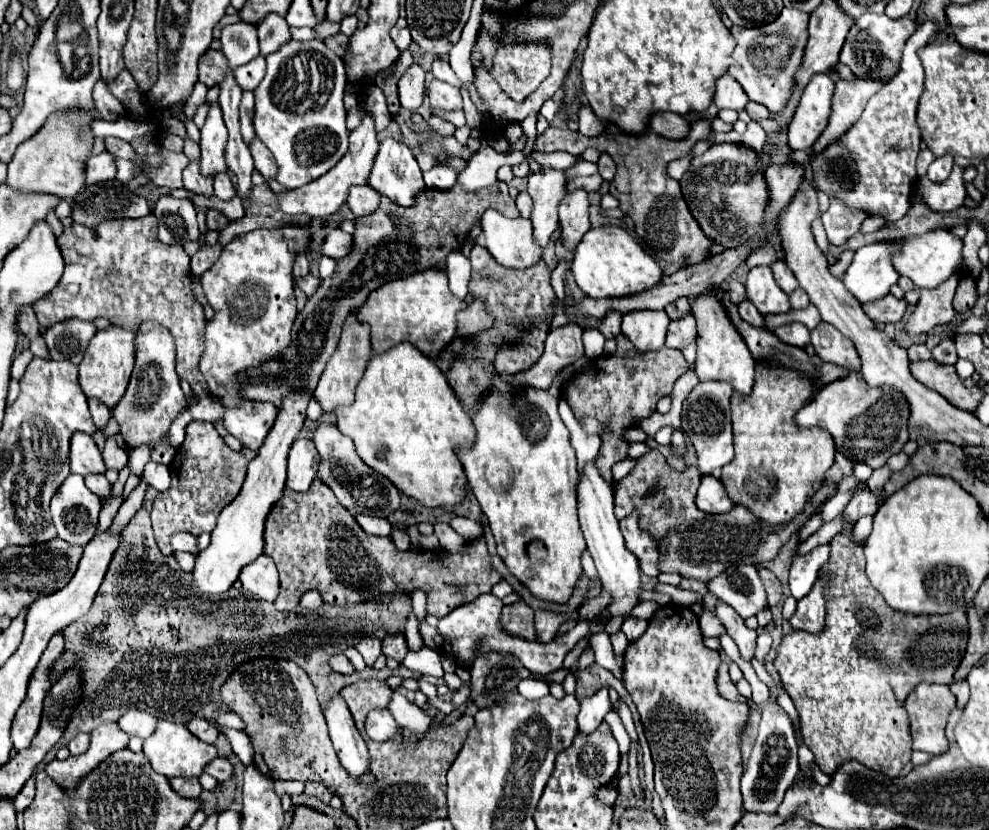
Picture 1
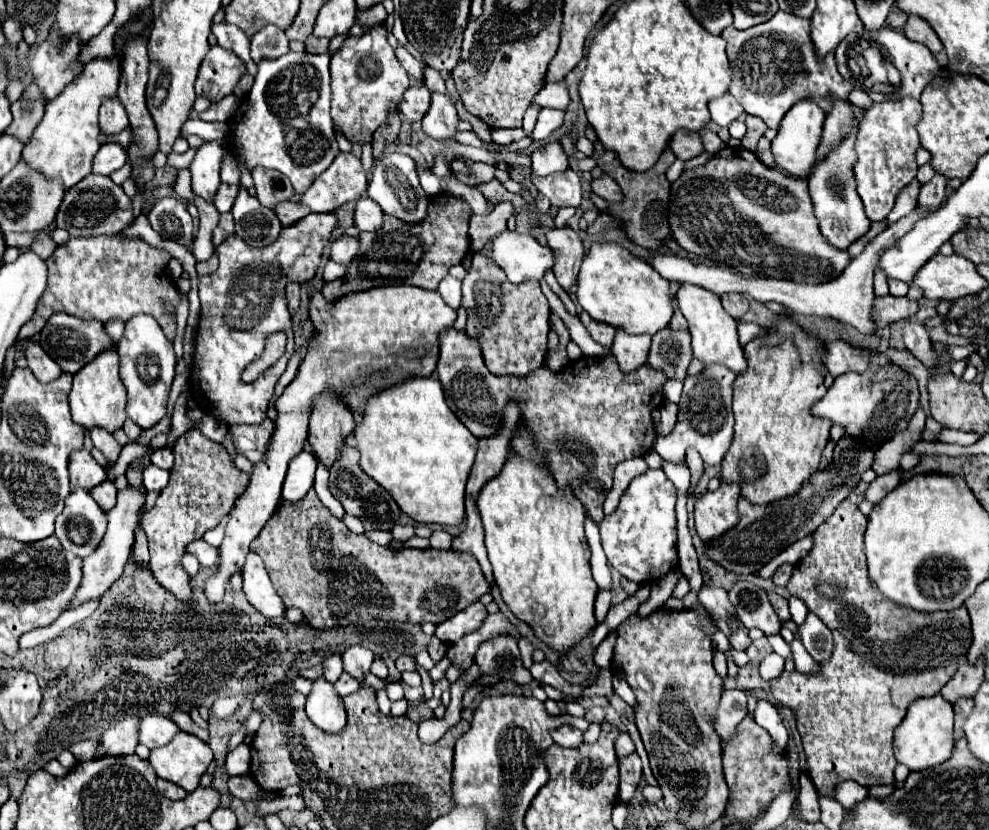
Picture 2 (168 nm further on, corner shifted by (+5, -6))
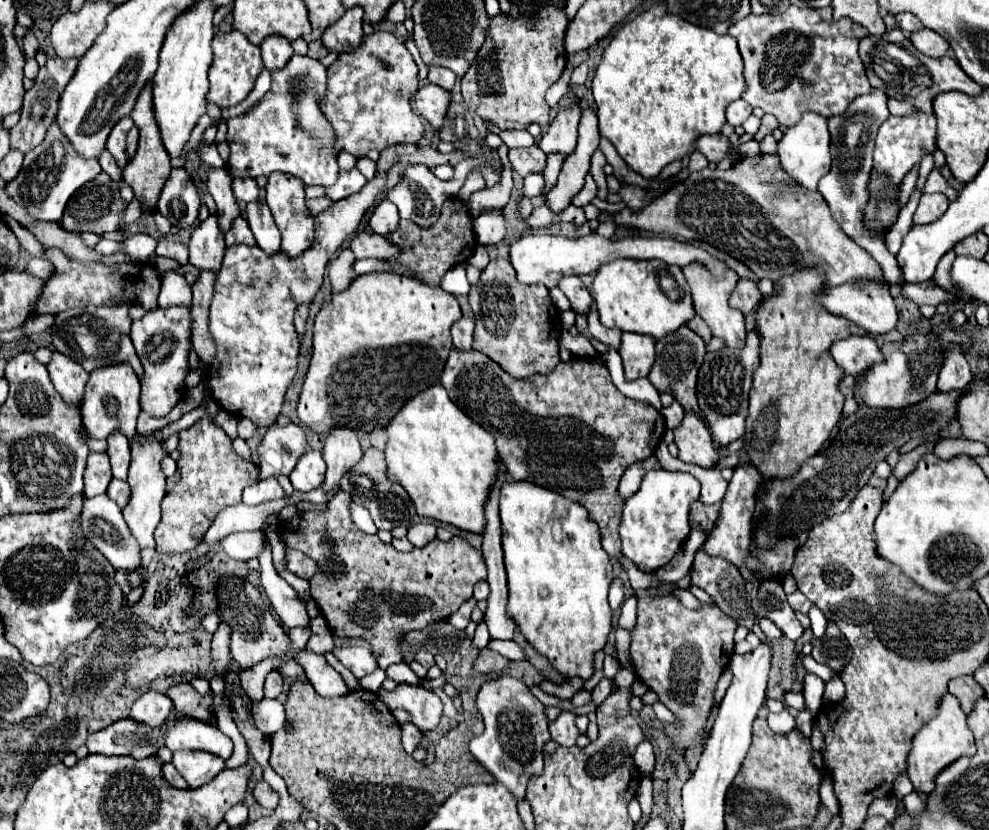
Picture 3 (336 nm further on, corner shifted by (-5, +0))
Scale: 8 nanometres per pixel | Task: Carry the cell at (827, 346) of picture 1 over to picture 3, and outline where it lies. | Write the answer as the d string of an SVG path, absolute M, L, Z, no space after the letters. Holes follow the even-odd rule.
M850 335L846 339L836 341L832 345L832 355L834 361L844 369L844 373L852 377L860 377L872 365L884 361L884 355L874 343L874 339L858 335Z

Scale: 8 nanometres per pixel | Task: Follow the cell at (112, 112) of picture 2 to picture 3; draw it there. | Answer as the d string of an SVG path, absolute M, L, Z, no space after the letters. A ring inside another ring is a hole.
M128 117L128 119L122 119L120 123L116 123L116 127L112 129L108 141L106 141L106 149L112 153L112 157L116 159L118 167L124 169L126 163L128 163L128 155L126 155L126 133L134 127L134 121Z

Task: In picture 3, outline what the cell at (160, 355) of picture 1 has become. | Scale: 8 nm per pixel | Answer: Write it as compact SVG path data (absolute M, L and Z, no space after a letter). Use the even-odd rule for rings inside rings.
M184 305L148 311L142 319L132 323L130 337L146 371L142 383L142 411L146 411L152 417L162 417L170 413L172 407L186 393L184 379L190 371L188 367L188 353L192 347L190 335L192 335L192 317L190 307Z

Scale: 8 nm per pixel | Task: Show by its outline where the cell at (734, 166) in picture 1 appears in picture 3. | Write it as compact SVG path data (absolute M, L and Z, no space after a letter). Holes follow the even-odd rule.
M776 153L746 157L728 171L706 167L690 173L686 181L672 187L640 213L622 209L614 213L614 221L618 225L634 225L658 235L692 241L716 259L720 259L720 253L726 253L750 267L760 279L768 277L778 281L800 269L822 267L832 287L854 281L884 283L880 265L844 235L824 197L818 191L810 193L796 187L780 171Z

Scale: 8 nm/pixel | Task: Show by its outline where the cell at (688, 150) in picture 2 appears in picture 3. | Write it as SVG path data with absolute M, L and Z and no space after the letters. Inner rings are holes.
M722 133L698 137L696 149L698 149L702 155L706 155L706 159L712 161L712 163L718 163L718 161L722 161L726 155L732 153L732 145L730 145L728 137L724 137Z

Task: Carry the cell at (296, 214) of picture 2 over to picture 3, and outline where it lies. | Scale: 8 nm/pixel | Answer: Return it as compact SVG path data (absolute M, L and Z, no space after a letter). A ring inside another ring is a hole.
M320 197L320 199L308 199L308 201L306 201L306 207L308 207L308 211L316 217L318 213L326 211L332 203L334 203L334 201L328 199L328 197Z

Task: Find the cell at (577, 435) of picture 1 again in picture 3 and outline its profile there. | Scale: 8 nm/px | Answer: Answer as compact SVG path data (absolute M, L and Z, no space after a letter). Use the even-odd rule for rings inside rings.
M614 579L612 587L610 587L610 609L618 611L620 605L624 601L624 591L622 591L622 583L618 579Z

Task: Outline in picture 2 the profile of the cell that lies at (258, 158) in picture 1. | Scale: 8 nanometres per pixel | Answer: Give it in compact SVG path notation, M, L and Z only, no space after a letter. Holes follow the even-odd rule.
M256 167L252 171L254 187L256 187L256 197L264 207L274 207L278 201L288 201L294 195L294 189L290 181L272 169L266 167Z

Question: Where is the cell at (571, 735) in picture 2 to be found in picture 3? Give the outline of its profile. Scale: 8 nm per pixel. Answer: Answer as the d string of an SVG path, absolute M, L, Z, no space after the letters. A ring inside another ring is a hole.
M562 711L556 721L550 723L550 737L552 741L560 743L562 747L572 747L576 743L576 737L580 735L574 725L576 715L570 711Z

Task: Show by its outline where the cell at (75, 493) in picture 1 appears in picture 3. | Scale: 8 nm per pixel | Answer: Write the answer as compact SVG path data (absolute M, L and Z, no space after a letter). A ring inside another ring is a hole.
M98 495L92 499L84 499L84 509L82 509L82 531L86 539L90 539L96 549L114 565L118 571L136 571L140 563L140 545L132 537L120 507L108 497L108 495Z

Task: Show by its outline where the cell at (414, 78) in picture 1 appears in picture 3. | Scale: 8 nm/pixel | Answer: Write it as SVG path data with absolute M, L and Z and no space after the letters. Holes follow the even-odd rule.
M426 83L418 89L418 93L414 95L414 101L420 115L426 117L434 129L440 129L444 123L446 111L450 107L450 93L432 83Z

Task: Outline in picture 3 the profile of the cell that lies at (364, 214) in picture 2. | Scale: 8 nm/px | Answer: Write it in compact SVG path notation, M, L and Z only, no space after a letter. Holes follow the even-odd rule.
M386 199L386 201L382 201L382 203L376 207L374 215L370 217L370 227L372 227L372 231L378 233L378 235L388 235L388 233L396 231L398 221L400 221L400 217L398 217L396 205Z

